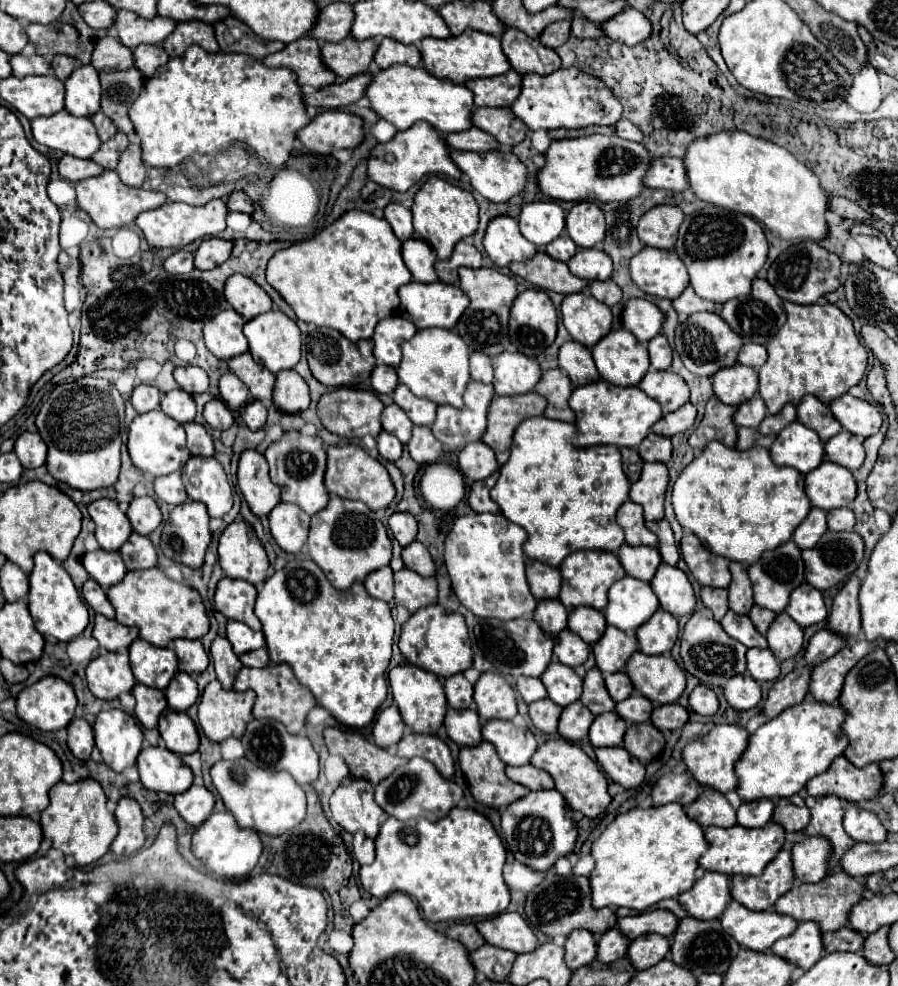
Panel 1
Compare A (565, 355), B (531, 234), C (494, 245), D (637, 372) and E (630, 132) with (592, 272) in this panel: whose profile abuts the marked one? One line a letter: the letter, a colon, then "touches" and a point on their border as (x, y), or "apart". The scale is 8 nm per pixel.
A: apart
B: apart
C: apart
D: apart
E: apart

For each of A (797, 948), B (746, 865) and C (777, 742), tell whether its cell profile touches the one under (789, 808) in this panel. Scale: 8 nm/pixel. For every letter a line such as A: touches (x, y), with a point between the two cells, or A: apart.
A: apart
B: touches (779, 825)
C: touches (790, 795)

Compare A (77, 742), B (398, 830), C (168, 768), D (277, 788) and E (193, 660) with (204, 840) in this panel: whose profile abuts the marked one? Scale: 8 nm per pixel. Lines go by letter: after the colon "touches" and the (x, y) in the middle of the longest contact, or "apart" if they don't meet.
A: apart
B: apart
C: apart
D: touches (240, 825)
E: apart

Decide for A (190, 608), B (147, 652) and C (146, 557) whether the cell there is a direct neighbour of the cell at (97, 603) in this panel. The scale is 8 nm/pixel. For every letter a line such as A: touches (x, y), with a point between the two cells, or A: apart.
A: touches (111, 603)
B: apart
C: apart

